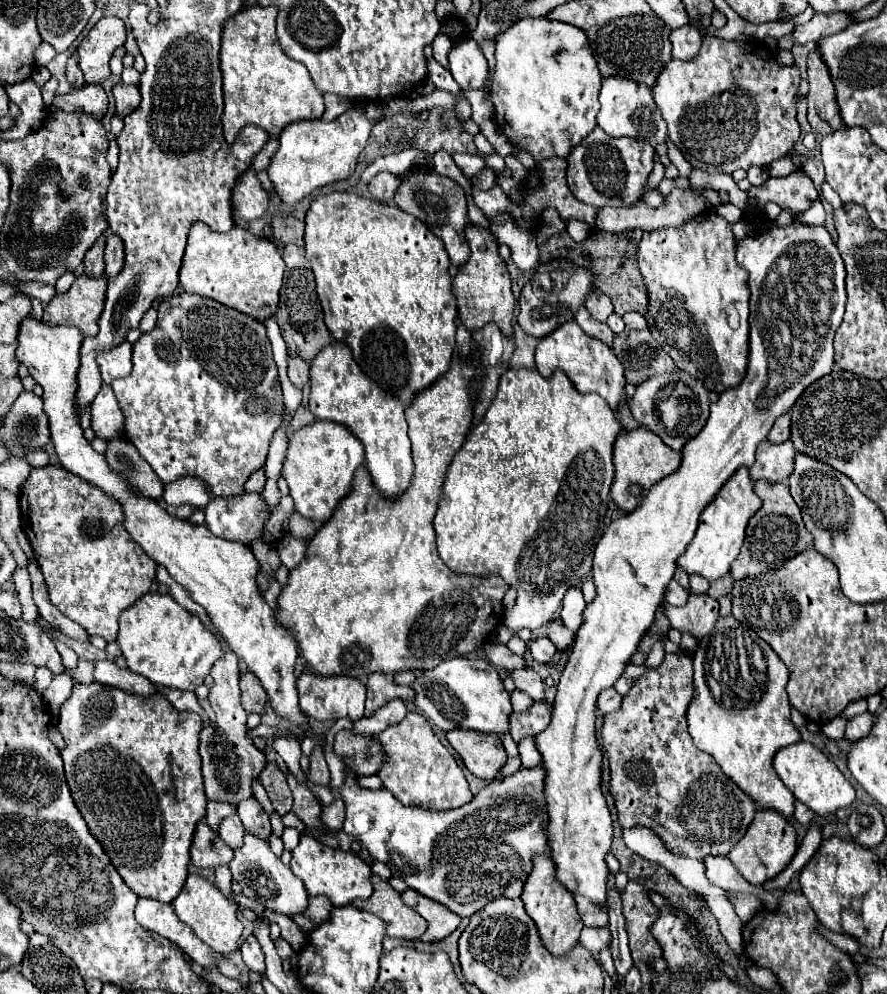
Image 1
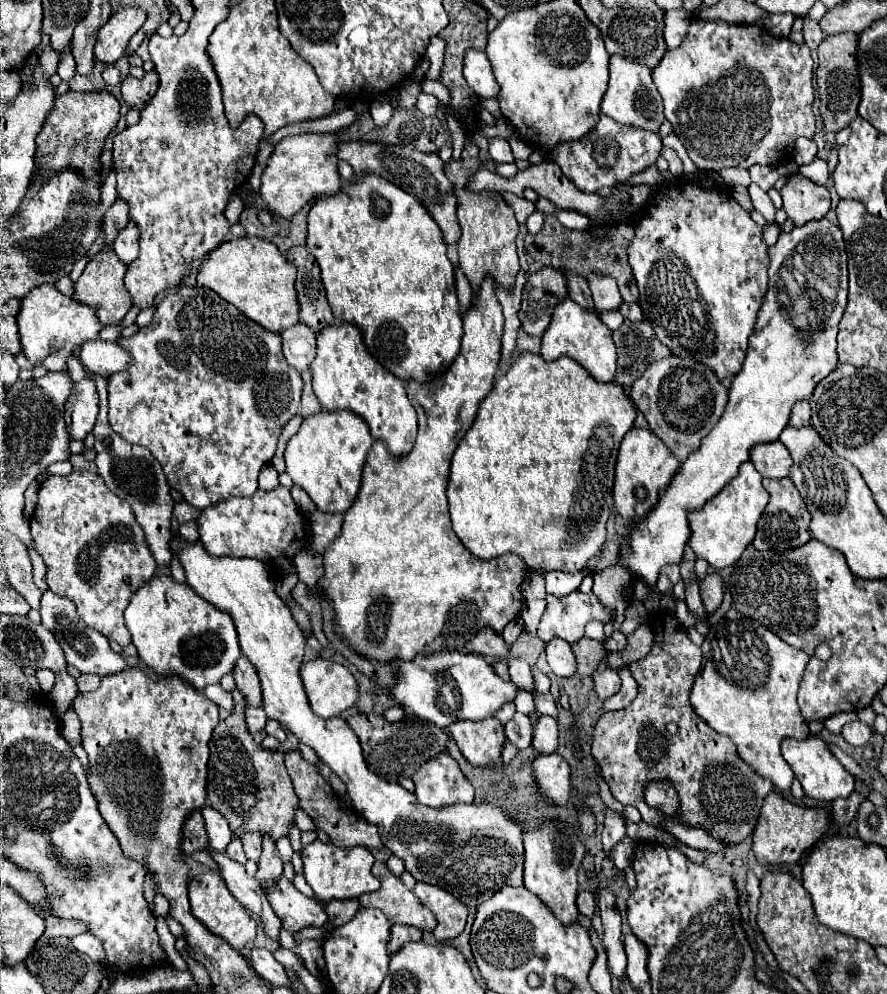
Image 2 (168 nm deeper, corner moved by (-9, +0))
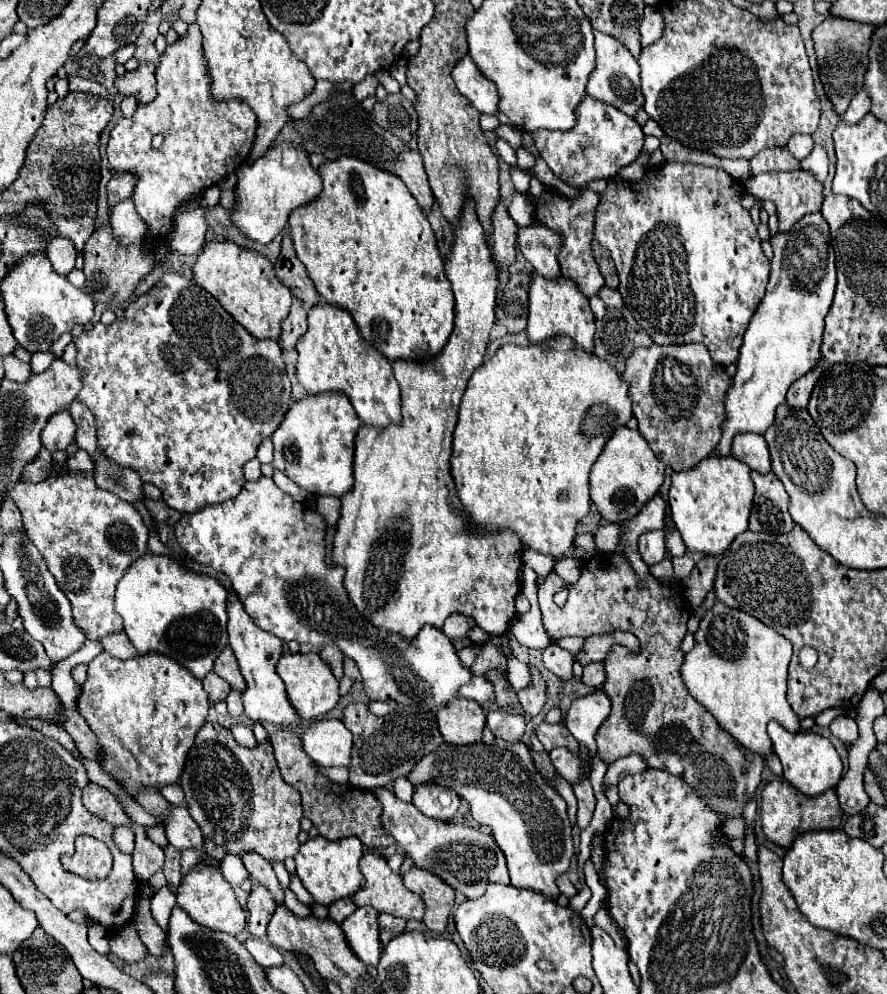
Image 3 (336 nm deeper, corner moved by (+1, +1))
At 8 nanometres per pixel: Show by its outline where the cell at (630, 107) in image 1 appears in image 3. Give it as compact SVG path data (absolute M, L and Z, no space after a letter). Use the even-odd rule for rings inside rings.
M593 30L595 34L595 50L597 50L597 60L595 60L595 70L589 74L587 82L587 94L603 100L607 104L613 104L621 112L635 116L635 112L643 106L643 94L641 94L641 82L639 82L639 64L631 56L631 52L613 36L603 34L599 30Z

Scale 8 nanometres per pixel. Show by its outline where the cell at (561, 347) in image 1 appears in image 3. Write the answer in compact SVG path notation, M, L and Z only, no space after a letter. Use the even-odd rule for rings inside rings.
M531 274L529 318L527 318L527 334L529 334L531 344L543 342L557 334L565 334L565 336L573 338L579 346L583 346L587 352L591 352L593 332L595 332L595 316L589 308L587 296L579 290L579 286L571 278L559 276L557 280L549 280L539 274Z

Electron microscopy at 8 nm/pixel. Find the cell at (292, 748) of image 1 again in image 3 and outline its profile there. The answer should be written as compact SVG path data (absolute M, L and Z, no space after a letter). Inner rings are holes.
M233 724L231 734L245 748L255 748L255 744L257 744L255 736L253 736L253 730L249 726L245 726L245 724Z

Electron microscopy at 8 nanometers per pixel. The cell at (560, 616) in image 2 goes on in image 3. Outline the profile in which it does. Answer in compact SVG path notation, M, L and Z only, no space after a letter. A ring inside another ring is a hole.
M597 554L591 560L587 560L581 568L581 576L573 584L565 584L563 578L559 578L555 572L549 572L539 586L539 606L543 612L543 624L547 634L553 640L559 640L563 636L579 636L587 638L593 634L611 634L615 630L627 630L633 632L639 638L639 652L631 652L629 648L615 644L609 650L609 656L605 658L605 674L607 680L601 686L601 690L611 700L611 714L597 730L597 748L603 758L603 762L613 762L621 756L629 754L641 754L649 768L667 770L673 774L683 774L689 786L693 786L701 798L715 810L725 812L727 816L741 816L743 808L749 798L753 798L763 772L763 758L755 752L747 750L745 746L737 744L733 736L729 736L727 730L719 726L719 722L711 716L709 710L705 710L687 690L683 678L681 678L681 640L687 632L687 618L689 618L689 602L683 592L683 586L677 582L659 582L653 576L647 576L641 580L635 570L631 568L629 558L621 554ZM567 588L569 598L563 608L559 608L553 602L553 594Z

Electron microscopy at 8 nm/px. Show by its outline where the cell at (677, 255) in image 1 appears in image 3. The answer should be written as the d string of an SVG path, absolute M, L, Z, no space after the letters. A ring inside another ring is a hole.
M667 160L657 168L649 168L641 180L623 180L619 176L605 178L607 188L605 192L599 194L599 204L595 210L595 240L605 246L611 252L611 258L615 262L617 274L619 274L619 292L625 300L625 306L633 312L633 318L645 332L649 332L651 340L655 344L687 344L687 342L701 342L709 348L713 360L717 364L733 364L739 358L739 348L743 344L743 334L745 328L757 308L757 304L765 296L765 286L769 280L769 260L761 250L761 240L757 234L757 228L751 222L749 210L741 206L741 196L743 196L743 186L729 176L723 168L717 166L701 166L701 164L691 164L691 162L675 162Z

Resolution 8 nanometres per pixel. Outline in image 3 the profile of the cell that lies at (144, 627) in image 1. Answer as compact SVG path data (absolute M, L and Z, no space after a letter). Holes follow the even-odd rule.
M147 552L137 562L133 562L119 580L115 590L115 612L123 618L125 634L137 648L137 654L165 654L191 670L197 678L205 678L207 672L213 670L217 654L227 644L227 598L227 590L215 578L191 572L173 558Z

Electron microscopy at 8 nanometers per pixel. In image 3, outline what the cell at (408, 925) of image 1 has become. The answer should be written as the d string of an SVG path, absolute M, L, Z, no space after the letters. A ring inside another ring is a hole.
M375 852L363 854L363 858L359 860L359 868L361 868L363 876L365 876L365 886L351 896L357 906L373 906L377 912L387 912L387 914L401 916L401 918L413 918L413 920L423 918L425 904L423 904L421 896L415 896L411 890L405 888L401 876L395 874L389 868L387 860L381 854L375 854Z

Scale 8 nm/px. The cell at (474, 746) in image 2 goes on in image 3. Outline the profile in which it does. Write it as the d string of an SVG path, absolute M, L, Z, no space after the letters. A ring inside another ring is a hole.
M457 696L437 710L437 724L447 744L471 744L481 740L485 710L475 700Z

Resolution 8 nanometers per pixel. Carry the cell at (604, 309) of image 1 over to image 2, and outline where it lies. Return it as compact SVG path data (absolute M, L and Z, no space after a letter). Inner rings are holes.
M591 275L589 279L589 289L595 301L597 313L607 313L607 311L617 311L623 303L619 289L615 285L615 279L603 277L603 275Z

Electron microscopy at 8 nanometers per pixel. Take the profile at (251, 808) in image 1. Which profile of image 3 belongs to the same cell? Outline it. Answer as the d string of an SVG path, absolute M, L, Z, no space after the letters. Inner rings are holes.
M259 884L253 886L253 892L247 900L249 906L249 932L253 936L265 936L267 934L267 924L277 908L273 896L269 896L269 892L265 892L265 888L261 888Z

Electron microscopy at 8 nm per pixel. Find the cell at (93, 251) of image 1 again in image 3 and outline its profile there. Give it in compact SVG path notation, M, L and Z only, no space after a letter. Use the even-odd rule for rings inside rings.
M115 172L109 186L107 186L107 194L109 194L109 204L117 204L123 198L129 198L133 194L137 182L137 174L135 172Z

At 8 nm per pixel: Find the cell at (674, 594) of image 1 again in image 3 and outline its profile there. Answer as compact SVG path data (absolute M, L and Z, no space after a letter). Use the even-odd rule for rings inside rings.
M663 530L645 532L639 536L639 554L647 564L657 564L665 556L665 540Z

